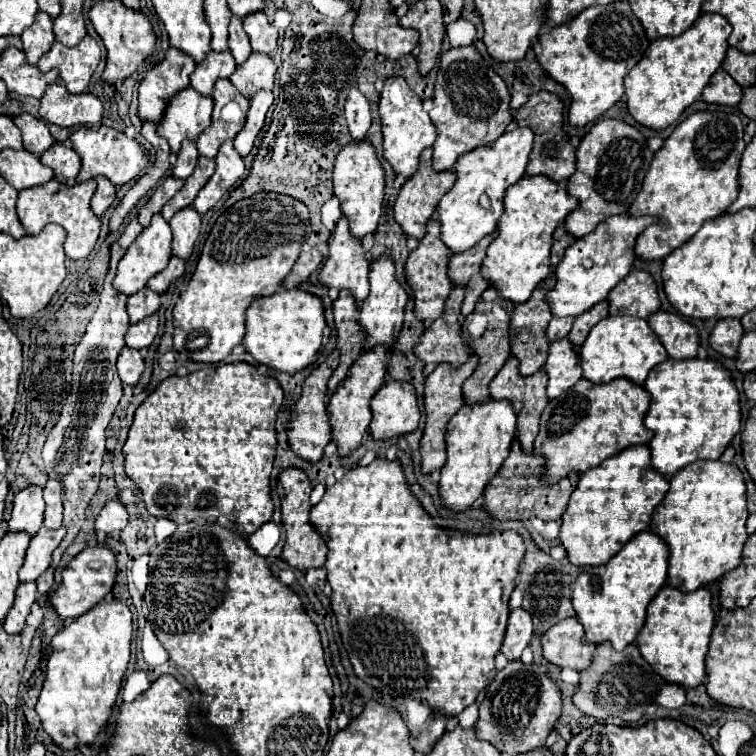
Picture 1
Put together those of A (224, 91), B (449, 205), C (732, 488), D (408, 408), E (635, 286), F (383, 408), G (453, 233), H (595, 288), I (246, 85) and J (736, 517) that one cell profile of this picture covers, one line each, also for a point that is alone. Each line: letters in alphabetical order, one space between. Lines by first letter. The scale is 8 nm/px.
A
B G
C J
D F
E
H
I

